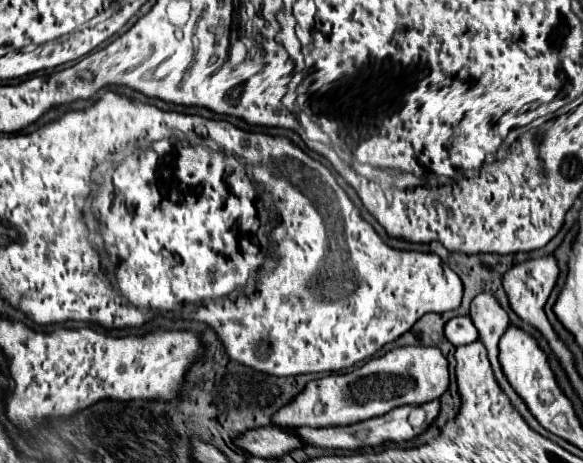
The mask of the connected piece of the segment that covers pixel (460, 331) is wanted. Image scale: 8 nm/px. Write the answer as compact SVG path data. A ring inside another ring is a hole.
M456 316L446 324L446 338L454 344L454 346L462 346L462 344L470 344L478 340L478 330L474 326L474 322L470 320L470 316Z

